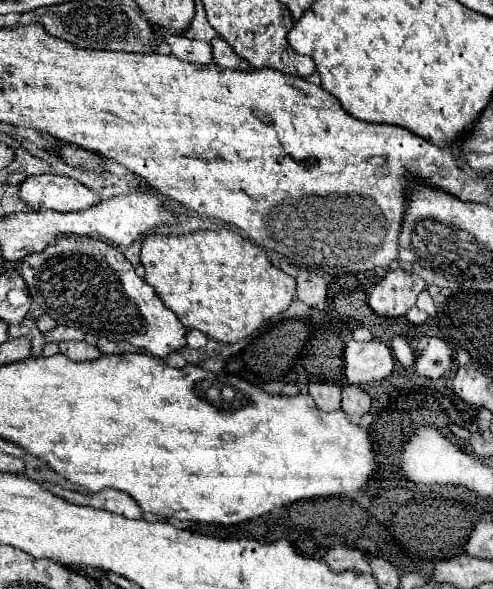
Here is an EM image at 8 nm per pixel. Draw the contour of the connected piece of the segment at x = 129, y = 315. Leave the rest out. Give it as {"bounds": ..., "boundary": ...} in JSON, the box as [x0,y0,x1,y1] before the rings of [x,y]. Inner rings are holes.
{"bounds":[21,238,185,358],"boundary":[[[61,238],[61,242],[53,242],[53,246],[47,246],[43,252],[37,252],[37,254],[29,254],[29,258],[23,258],[21,260],[21,276],[23,276],[23,280],[25,280],[25,284],[27,284],[27,288],[29,288],[29,294],[31,294],[31,298],[57,322],[57,324],[65,324],[65,326],[77,326],[79,330],[83,330],[85,334],[91,334],[91,336],[105,336],[105,338],[109,338],[109,340],[113,340],[113,342],[131,342],[133,346],[137,346],[137,348],[143,348],[143,350],[147,350],[149,354],[153,354],[153,356],[157,356],[157,358],[167,358],[171,352],[177,352],[179,348],[183,348],[185,346],[185,340],[183,340],[183,336],[185,336],[185,326],[177,320],[177,316],[157,298],[157,294],[155,294],[155,290],[143,280],[143,278],[139,278],[137,274],[135,274],[135,268],[129,264],[129,260],[123,256],[123,252],[119,250],[119,248],[115,248],[115,246],[109,246],[109,244],[105,244],[105,242],[101,242],[101,240],[97,240],[97,238]]]}

